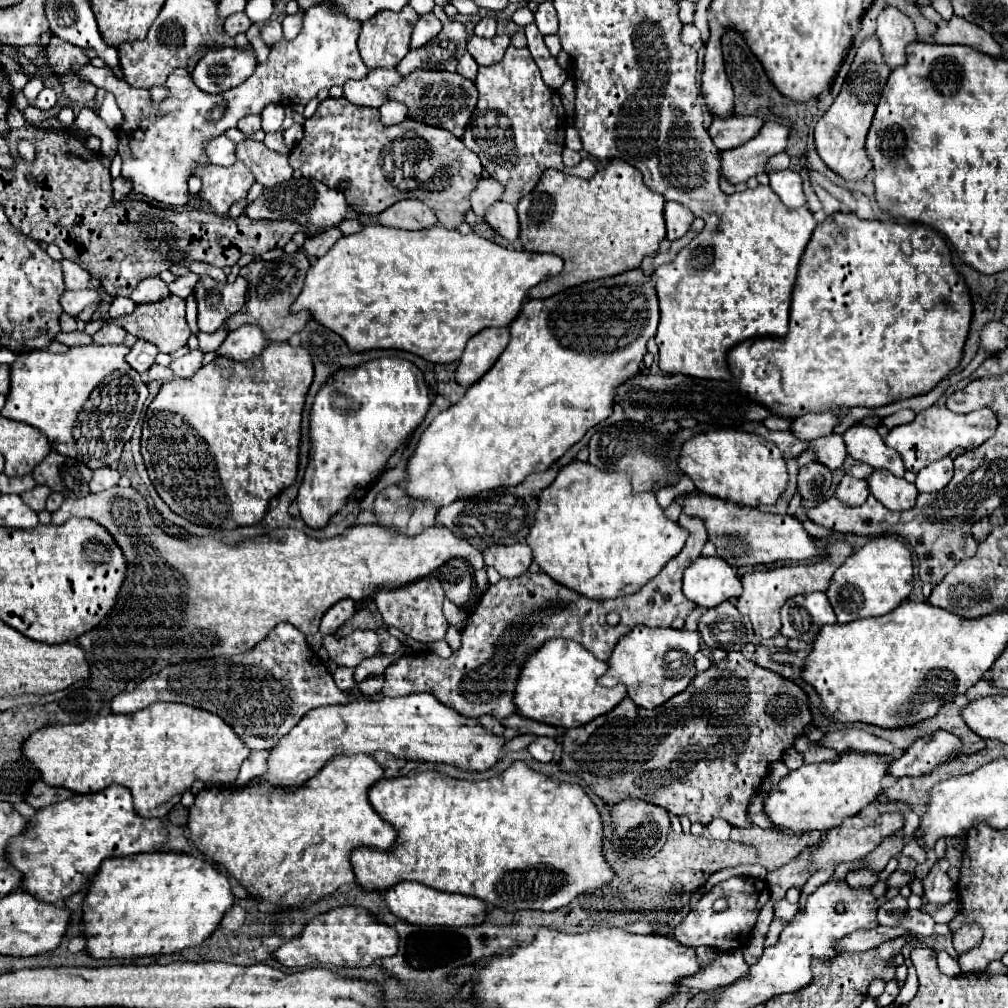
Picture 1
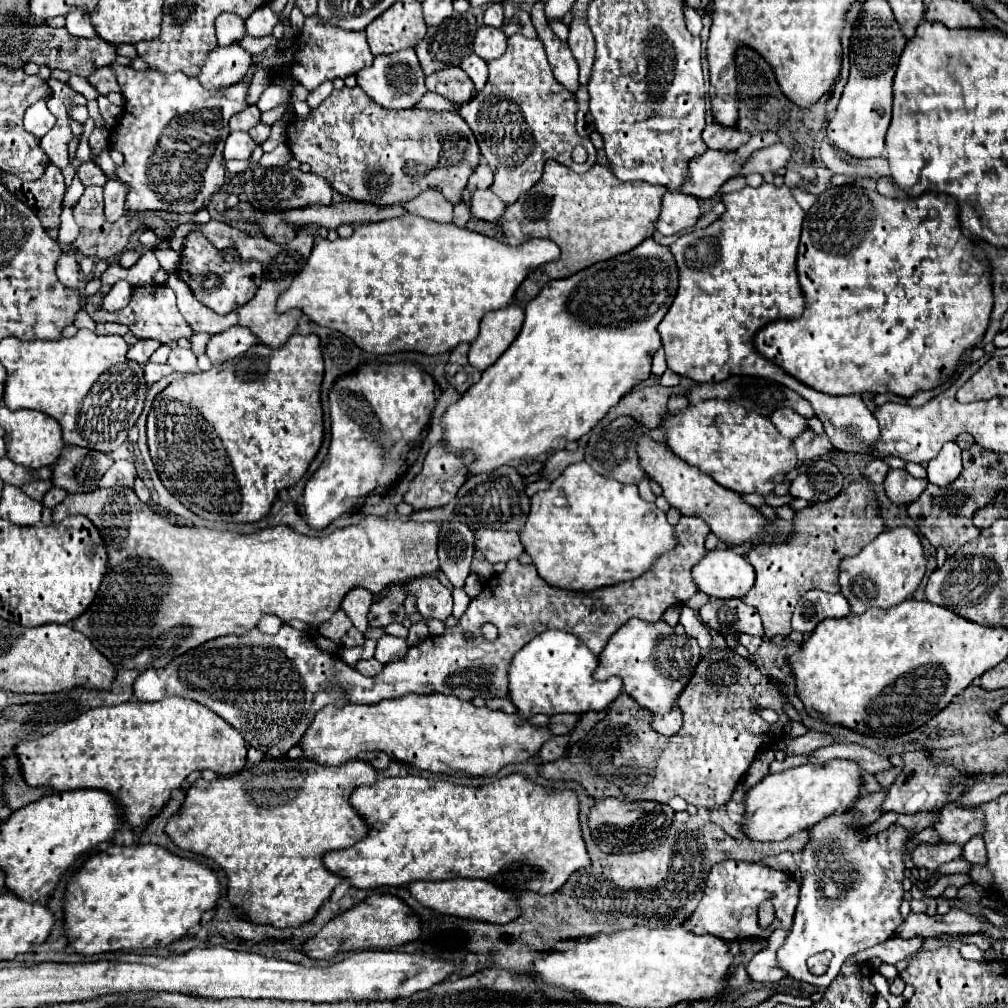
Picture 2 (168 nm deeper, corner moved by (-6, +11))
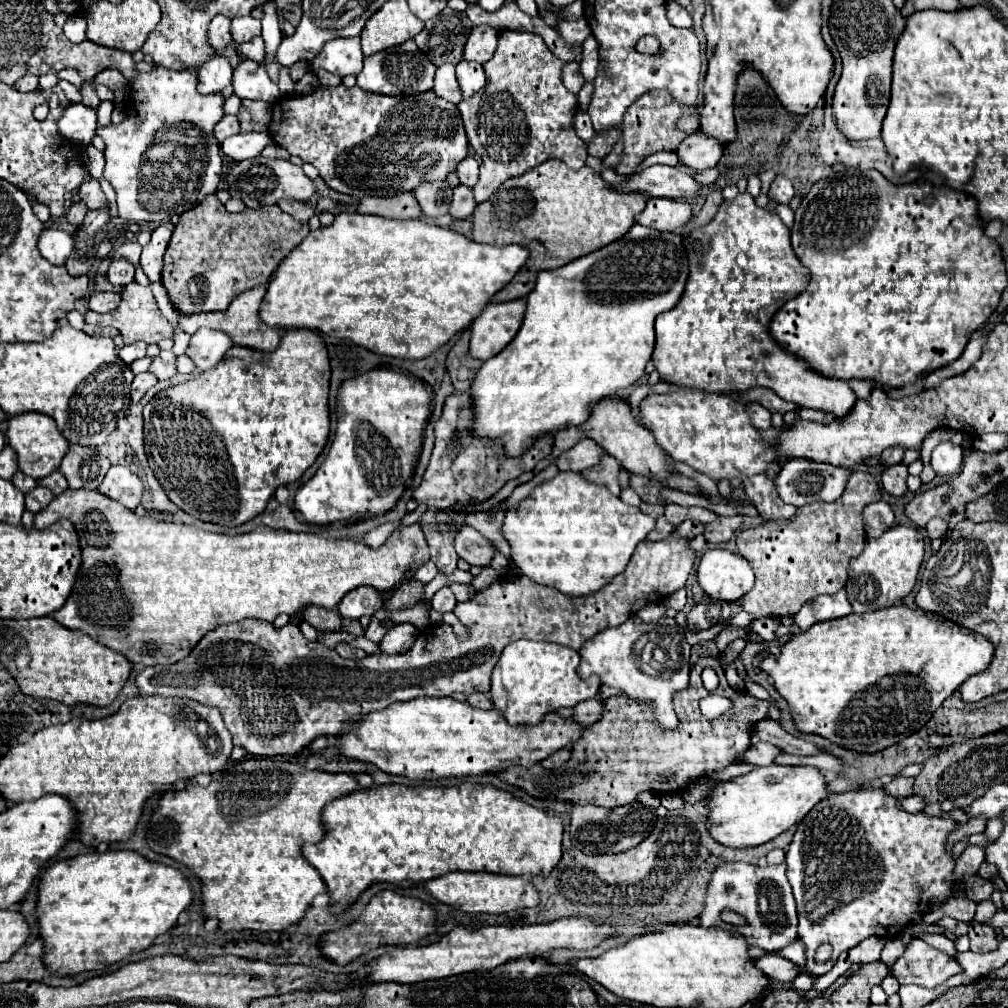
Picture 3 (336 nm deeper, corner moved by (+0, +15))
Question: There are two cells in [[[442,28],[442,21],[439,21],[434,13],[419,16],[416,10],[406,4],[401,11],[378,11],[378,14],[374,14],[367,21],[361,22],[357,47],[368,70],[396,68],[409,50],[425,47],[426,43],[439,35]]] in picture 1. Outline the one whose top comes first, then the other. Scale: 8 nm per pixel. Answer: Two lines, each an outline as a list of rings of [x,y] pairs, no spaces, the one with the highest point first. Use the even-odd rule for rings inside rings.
[[[410,5],[401,11],[378,11],[365,22],[361,22],[361,30],[357,39],[357,47],[364,65],[368,70],[377,68],[396,68],[410,50],[411,36],[414,25],[416,25],[419,15]]]
[[[434,13],[419,16],[414,25],[411,36],[410,50],[418,50],[419,47],[425,47],[434,37],[437,37],[442,31],[442,21],[436,18]]]

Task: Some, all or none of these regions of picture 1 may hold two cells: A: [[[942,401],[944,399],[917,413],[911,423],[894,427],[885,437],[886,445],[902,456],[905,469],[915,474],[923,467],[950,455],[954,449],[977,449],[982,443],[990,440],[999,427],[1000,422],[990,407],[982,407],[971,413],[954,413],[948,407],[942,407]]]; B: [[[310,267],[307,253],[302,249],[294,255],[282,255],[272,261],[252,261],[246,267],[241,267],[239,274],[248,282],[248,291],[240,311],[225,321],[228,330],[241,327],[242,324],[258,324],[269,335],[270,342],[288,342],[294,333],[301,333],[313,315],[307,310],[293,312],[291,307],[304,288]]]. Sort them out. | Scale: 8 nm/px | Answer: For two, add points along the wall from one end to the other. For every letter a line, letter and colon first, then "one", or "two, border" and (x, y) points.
A: one
B: one

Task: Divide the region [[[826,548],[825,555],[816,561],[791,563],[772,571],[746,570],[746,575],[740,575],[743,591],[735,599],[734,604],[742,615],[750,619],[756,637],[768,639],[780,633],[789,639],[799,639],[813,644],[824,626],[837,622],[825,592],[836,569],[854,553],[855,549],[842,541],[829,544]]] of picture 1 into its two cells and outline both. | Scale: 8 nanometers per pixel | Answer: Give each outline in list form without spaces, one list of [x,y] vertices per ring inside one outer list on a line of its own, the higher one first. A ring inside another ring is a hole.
[[[842,541],[829,544],[826,548],[825,555],[816,561],[791,563],[772,571],[746,570],[746,575],[740,575],[743,591],[735,599],[734,604],[742,615],[750,619],[756,637],[768,639],[777,636],[781,628],[780,611],[784,603],[798,594],[826,592],[836,569],[855,551],[849,543]]]
[[[825,592],[803,593],[791,597],[781,607],[780,618],[780,634],[812,644],[824,626],[837,622]]]

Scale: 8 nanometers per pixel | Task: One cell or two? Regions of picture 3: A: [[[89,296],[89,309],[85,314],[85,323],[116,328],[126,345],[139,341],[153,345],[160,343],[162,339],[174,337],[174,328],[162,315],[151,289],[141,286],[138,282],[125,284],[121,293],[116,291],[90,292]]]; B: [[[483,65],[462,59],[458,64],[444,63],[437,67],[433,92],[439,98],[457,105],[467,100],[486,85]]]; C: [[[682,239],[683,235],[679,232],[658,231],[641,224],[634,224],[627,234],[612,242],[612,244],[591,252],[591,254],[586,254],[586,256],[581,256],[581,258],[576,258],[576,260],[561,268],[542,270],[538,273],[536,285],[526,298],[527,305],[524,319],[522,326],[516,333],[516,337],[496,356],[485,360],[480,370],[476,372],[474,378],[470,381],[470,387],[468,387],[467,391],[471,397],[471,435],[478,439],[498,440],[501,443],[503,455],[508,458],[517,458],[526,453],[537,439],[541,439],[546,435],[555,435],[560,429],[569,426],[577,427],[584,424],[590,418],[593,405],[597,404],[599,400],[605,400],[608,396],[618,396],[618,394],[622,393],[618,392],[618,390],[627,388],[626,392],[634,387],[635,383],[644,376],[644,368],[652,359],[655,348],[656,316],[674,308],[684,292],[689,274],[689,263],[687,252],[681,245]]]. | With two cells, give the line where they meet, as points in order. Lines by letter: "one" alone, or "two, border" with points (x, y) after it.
A: two, border (121, 293), (119, 303), (113, 309), (104, 313), (89, 309)
B: two, border (455, 65), (456, 81), (462, 98)
C: one

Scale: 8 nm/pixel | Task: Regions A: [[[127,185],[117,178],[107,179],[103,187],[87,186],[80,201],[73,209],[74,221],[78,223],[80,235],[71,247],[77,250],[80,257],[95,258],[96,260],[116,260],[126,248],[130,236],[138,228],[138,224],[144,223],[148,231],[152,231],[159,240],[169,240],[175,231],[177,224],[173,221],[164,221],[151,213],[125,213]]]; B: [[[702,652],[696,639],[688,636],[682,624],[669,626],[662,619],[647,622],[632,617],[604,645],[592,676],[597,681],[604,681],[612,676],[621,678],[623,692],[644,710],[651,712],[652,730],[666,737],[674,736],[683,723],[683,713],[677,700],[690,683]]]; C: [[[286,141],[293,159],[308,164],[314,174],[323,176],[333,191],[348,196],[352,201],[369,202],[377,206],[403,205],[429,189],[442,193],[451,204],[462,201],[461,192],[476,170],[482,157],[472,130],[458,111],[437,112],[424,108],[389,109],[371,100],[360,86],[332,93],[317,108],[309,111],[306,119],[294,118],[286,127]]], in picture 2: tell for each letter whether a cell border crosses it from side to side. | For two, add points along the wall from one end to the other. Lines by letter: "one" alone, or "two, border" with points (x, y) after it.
A: two, border (103, 187), (102, 201), (105, 219), (109, 222), (115, 221), (124, 212)
B: one
C: one

